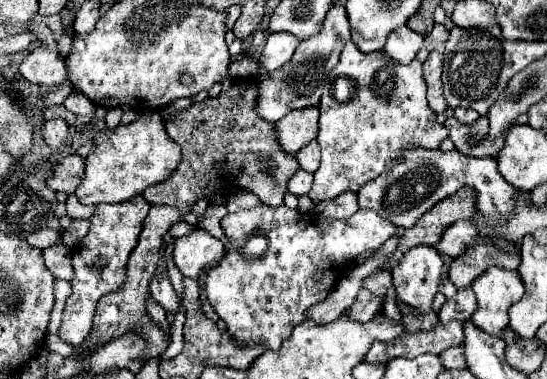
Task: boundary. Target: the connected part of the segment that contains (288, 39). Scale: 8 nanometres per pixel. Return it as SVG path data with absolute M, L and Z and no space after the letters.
M270 33L266 39L266 47L260 55L260 65L264 65L268 71L280 69L284 63L290 61L298 45L300 39L290 33Z

